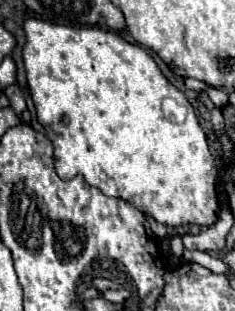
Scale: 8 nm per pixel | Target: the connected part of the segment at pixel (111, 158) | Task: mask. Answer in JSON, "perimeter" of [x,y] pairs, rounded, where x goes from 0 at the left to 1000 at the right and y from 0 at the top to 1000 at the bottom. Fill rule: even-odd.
{"perimeter":[[[119,58],[102,71],[102,109],[111,141],[94,186],[119,283],[162,392],[230,463],[247,566],[298,579],[349,559],[383,598],[434,611],[451,630],[528,637],[723,733],[809,720],[902,727],[928,695],[919,527],[885,482],[877,431],[791,309],[706,257],[655,186],[604,148],[553,141],[502,109],[434,90],[306,90]],[[698,315],[740,315],[791,347],[800,367],[783,392],[723,392],[698,373]]]}

